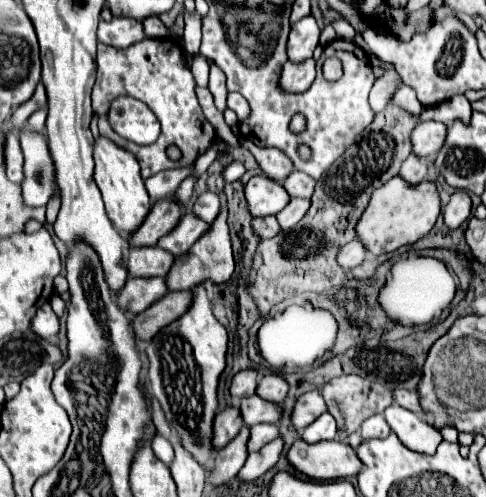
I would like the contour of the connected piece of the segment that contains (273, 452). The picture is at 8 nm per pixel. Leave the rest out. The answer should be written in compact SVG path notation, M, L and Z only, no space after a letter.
M276 438L270 444L266 444L262 450L252 452L248 456L246 464L242 466L242 470L238 472L238 478L240 480L256 480L258 476L262 476L268 468L272 468L280 460L282 448L284 448L284 440Z

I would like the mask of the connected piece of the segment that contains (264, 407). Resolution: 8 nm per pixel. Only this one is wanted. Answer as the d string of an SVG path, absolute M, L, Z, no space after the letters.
M258 394L244 398L240 402L240 410L242 410L242 418L246 426L254 426L254 424L276 424L282 418L282 408L278 404L272 404L264 398L260 398Z

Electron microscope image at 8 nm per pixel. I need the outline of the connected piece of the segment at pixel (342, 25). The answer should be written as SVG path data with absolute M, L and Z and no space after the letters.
M344 18L334 19L330 23L336 31L337 38L353 41L356 31Z

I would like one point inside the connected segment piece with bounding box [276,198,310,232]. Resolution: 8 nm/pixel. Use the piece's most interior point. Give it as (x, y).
(297, 207)

